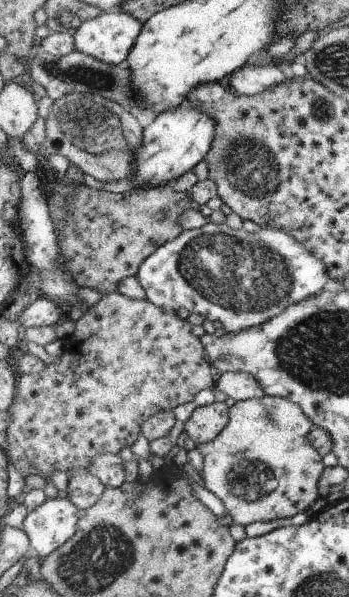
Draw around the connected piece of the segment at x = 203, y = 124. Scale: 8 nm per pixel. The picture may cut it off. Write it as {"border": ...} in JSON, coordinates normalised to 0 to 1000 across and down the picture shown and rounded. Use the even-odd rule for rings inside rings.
{"border":[[[536,174],[461,186],[415,216],[418,231],[387,266],[387,293],[370,300],[415,307],[413,315],[493,310],[510,298],[533,293],[536,286],[556,285],[602,258],[622,216],[625,206],[610,194],[567,181],[544,181]]]}

